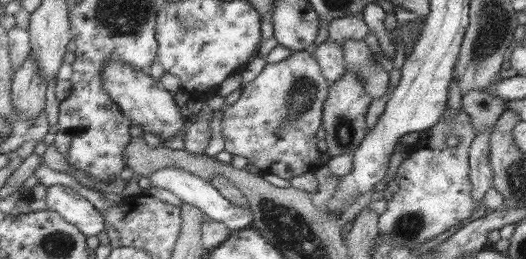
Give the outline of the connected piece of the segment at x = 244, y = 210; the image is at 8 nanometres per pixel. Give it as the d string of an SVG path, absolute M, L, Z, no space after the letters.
M164 167L153 170L148 175L151 186L164 188L175 194L183 203L199 208L206 219L226 225L230 231L246 229L252 223L252 214L248 207L239 207L226 200L207 180L182 170L181 168Z

